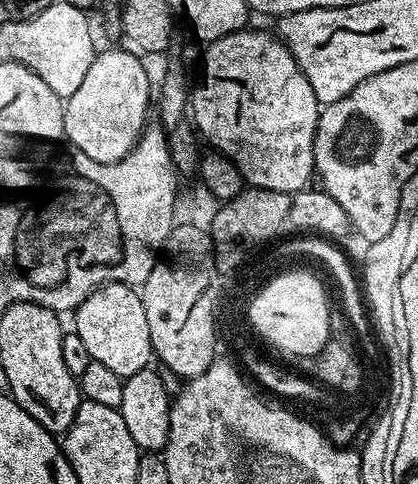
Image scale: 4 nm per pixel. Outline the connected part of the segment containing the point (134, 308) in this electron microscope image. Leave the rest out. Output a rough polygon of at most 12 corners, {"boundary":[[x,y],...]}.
{"boundary":[[109,283],[74,310],[93,361],[125,378],[153,364],[139,292]]}

